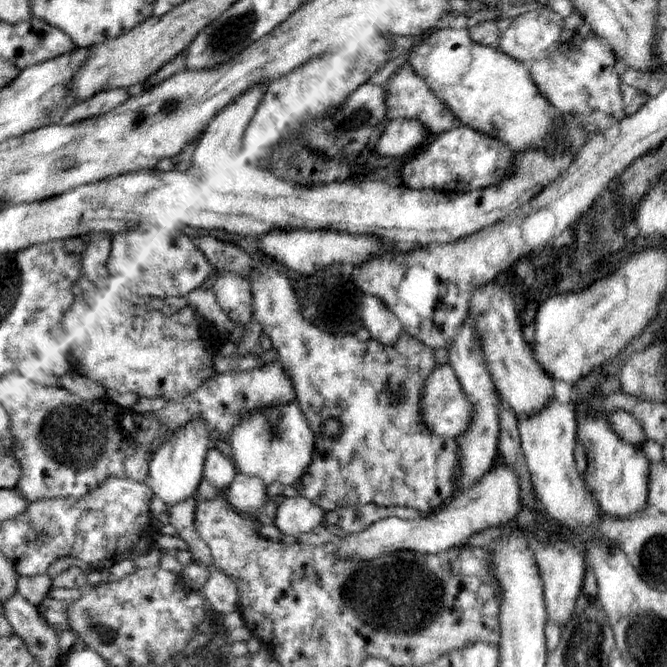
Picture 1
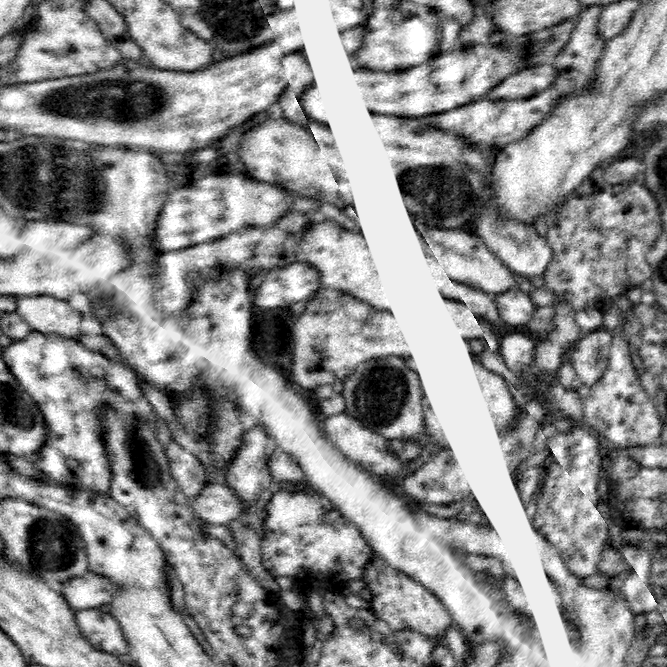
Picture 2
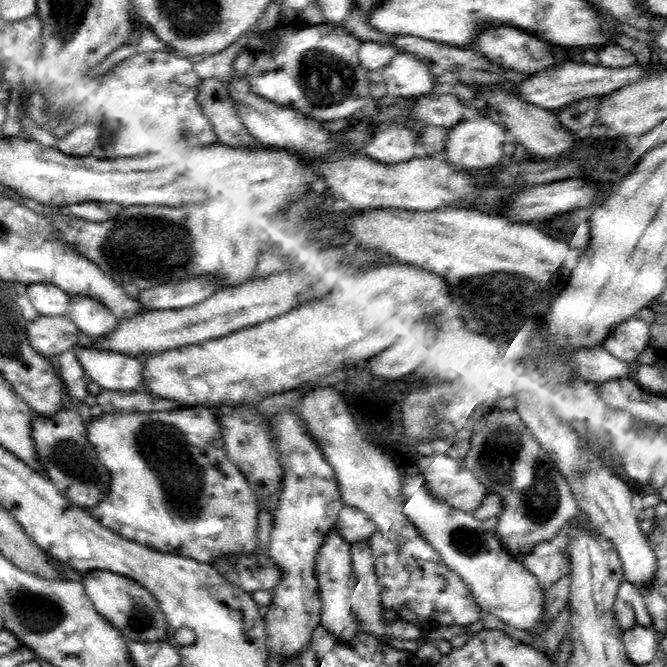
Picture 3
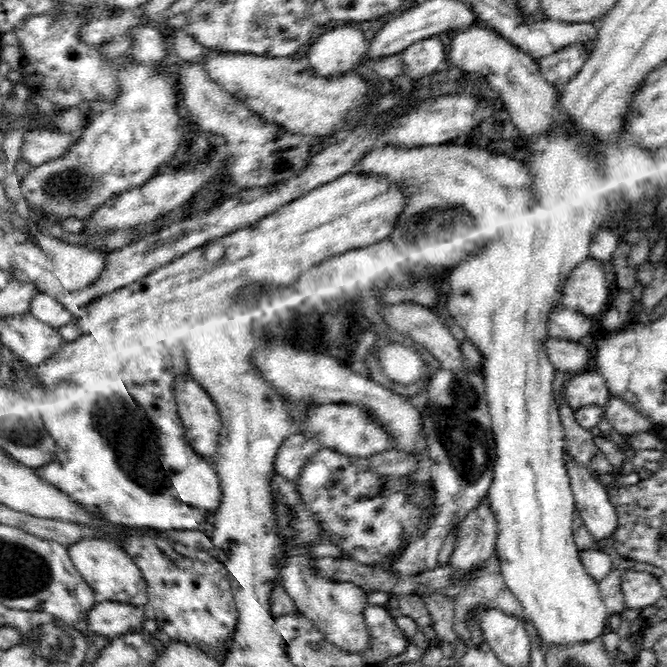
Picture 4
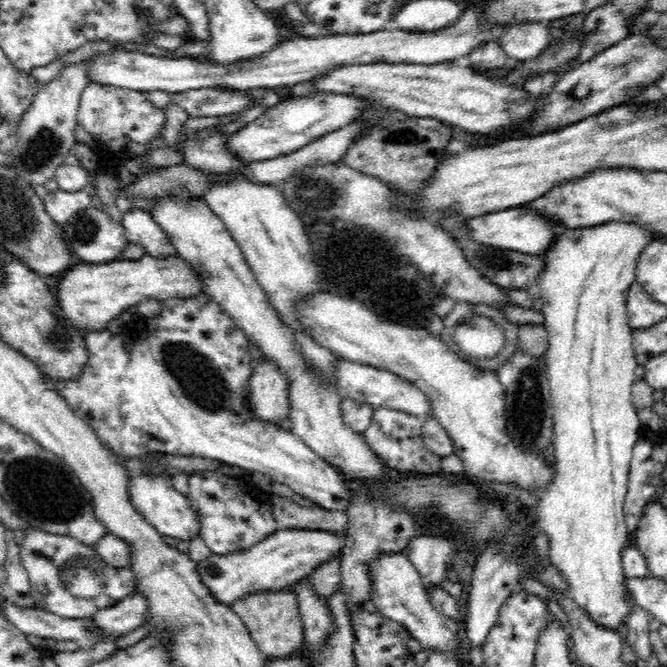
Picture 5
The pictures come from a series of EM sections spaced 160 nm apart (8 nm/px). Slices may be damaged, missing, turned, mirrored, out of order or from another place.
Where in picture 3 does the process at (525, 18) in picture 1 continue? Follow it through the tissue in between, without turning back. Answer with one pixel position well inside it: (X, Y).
(49, 301)

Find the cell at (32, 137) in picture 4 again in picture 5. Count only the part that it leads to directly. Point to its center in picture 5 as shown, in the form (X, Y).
(200, 102)

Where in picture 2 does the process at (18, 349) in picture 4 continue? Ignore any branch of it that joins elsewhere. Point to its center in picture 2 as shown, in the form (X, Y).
(51, 316)

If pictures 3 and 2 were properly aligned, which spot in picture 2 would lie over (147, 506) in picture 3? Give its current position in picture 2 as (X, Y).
(65, 443)

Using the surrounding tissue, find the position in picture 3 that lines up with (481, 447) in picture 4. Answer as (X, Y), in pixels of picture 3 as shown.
(543, 509)

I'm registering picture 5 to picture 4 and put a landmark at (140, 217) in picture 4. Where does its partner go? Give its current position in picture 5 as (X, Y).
(237, 168)

